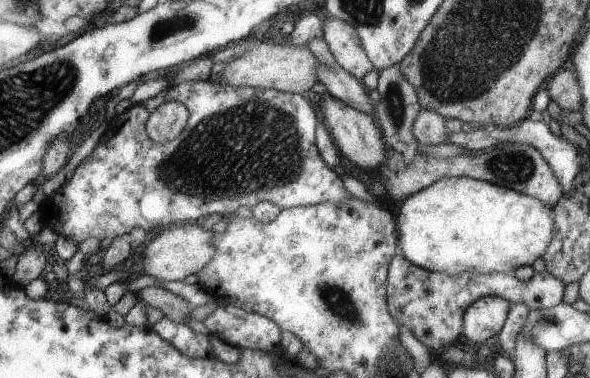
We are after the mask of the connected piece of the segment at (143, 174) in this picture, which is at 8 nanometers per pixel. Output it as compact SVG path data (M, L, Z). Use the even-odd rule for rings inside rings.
M210 80L187 81L181 84L172 86L168 89L163 89L158 95L148 99L141 104L131 105L129 109L122 113L117 114L111 123L107 126L108 133L94 147L91 152L69 176L67 181L56 191L56 193L48 196L37 209L42 218L42 228L48 227L58 235L64 235L68 239L75 241L77 244L80 241L88 239L88 237L96 237L102 241L106 237L110 239L122 238L128 239L128 235L134 227L144 229L147 236L154 234L156 227L162 225L175 225L184 224L184 221L198 221L206 215L212 215L214 211L224 218L232 216L238 207L244 205L252 209L260 202L268 202L277 205L279 208L285 210L294 206L311 206L314 204L321 204L322 202L332 202L342 205L349 200L351 196L346 188L343 186L342 181L335 171L332 171L326 162L322 159L318 149L316 149L315 131L316 123L318 123L318 115L314 113L314 107L302 97L302 94L282 93L280 90L275 89L262 89L255 87L234 87L228 84L215 84ZM174 100L175 102L184 104L189 111L189 120L187 121L185 130L182 131L176 139L169 141L167 144L154 143L147 134L145 128L148 118L157 107L160 107L164 102Z

